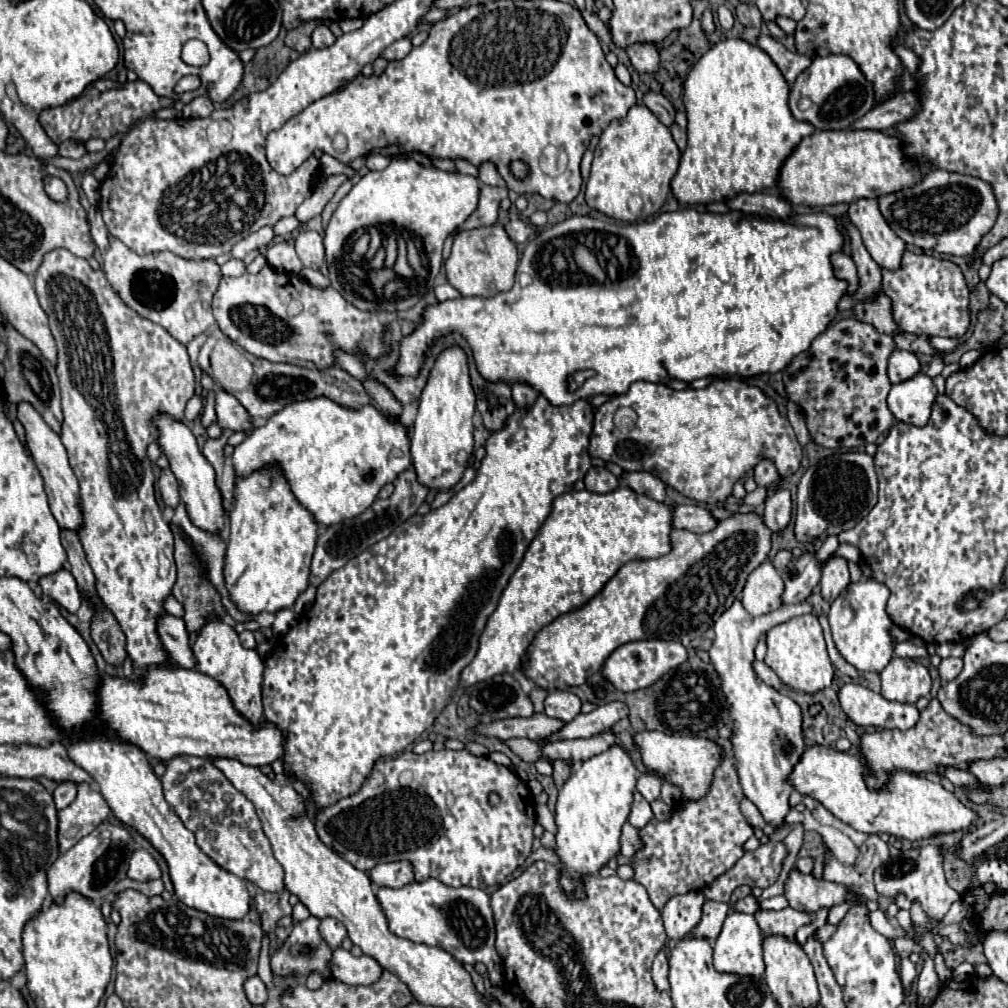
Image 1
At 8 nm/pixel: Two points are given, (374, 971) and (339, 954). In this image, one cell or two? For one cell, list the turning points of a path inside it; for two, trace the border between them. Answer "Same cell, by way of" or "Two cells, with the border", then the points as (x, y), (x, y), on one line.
Same cell, by way of (367, 961), (341, 958)

